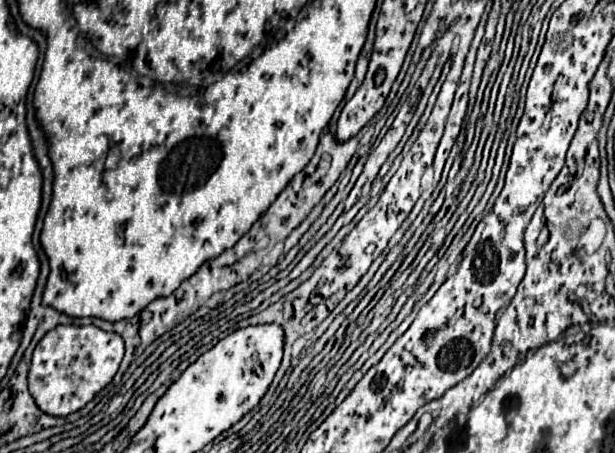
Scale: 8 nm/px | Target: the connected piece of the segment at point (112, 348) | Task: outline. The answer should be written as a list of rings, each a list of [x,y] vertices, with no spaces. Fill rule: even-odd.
[[[57,325],[51,329],[35,347],[33,357],[31,357],[31,367],[29,367],[29,393],[35,399],[37,407],[49,415],[55,417],[65,417],[69,413],[79,411],[85,407],[117,373],[119,363],[123,359],[125,347],[123,339],[117,333],[107,333],[95,325],[87,327],[73,327],[73,325]]]

